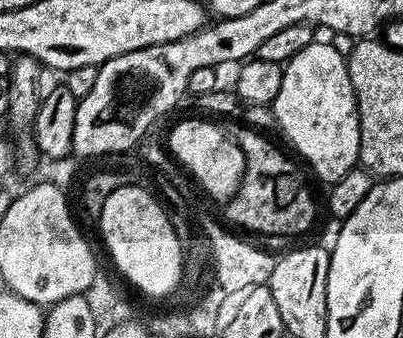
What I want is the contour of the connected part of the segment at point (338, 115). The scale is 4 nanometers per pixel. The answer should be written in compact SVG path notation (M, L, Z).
M313 42L294 54L283 69L282 90L278 90L270 111L276 115L285 138L296 147L295 155L331 186L342 174L357 167L360 158L360 119L348 61L328 42Z

